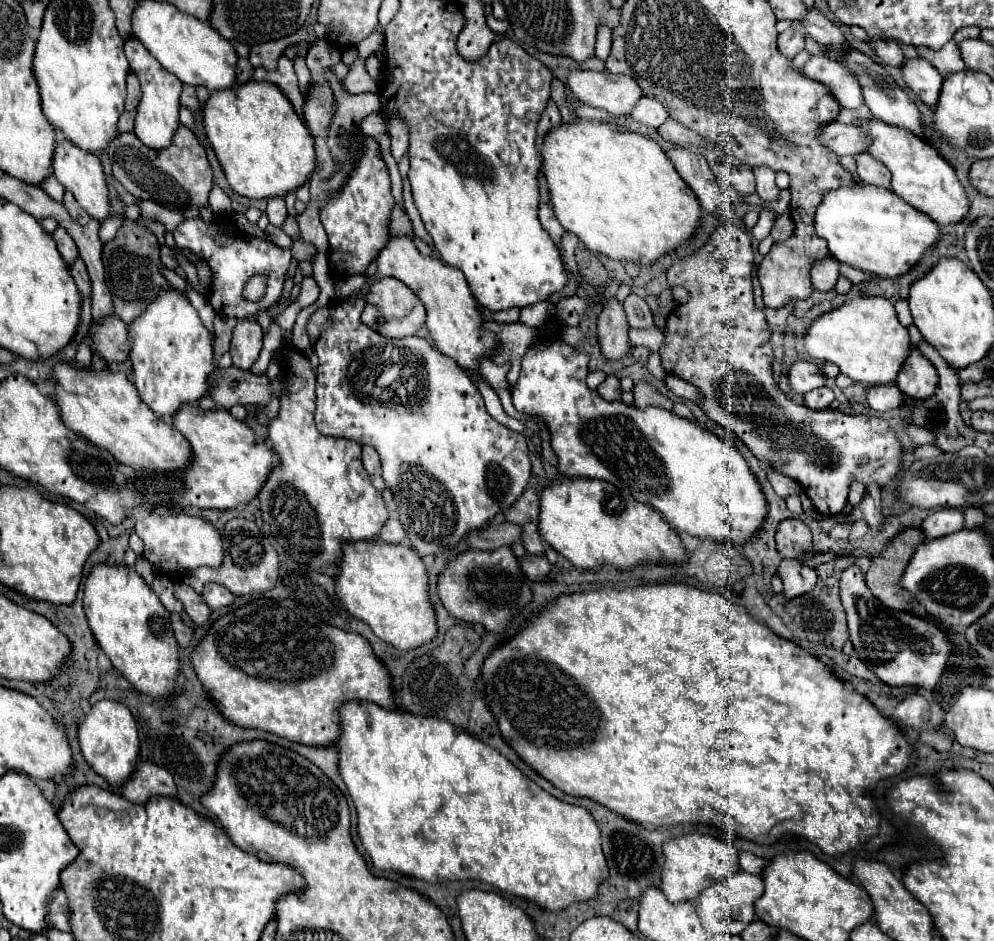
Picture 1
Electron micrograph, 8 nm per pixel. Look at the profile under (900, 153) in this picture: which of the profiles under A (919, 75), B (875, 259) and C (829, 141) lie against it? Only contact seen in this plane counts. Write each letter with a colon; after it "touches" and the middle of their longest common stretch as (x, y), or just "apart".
A: apart
B: touches (915, 207)
C: touches (863, 135)

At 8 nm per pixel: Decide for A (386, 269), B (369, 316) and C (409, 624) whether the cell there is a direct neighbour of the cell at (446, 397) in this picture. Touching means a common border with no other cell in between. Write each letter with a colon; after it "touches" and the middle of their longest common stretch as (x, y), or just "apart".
A: touches (450, 357)
B: touches (376, 329)
C: touches (415, 549)

